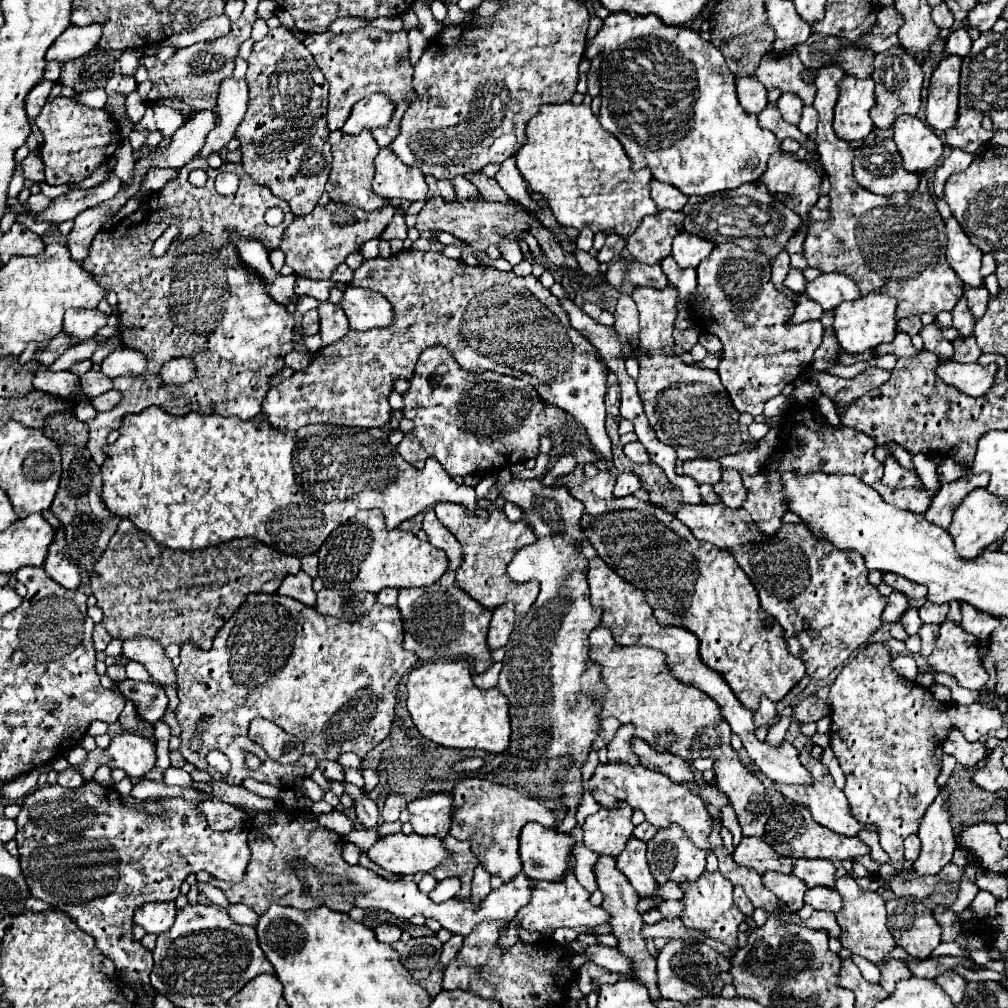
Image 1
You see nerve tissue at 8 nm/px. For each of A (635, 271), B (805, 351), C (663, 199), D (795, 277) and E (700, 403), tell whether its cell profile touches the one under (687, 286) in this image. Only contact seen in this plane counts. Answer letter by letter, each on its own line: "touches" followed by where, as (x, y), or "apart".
A: touches (664, 272)
B: touches (696, 286)
C: apart
D: apart
E: touches (675, 287)

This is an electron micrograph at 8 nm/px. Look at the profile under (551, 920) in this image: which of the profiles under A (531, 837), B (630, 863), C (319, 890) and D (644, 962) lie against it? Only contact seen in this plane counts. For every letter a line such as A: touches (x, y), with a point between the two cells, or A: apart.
A: touches (555, 879)
B: apart
C: touches (526, 904)
D: touches (605, 911)

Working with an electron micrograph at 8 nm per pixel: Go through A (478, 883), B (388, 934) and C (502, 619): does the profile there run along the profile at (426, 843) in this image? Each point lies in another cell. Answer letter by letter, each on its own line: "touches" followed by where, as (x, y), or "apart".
A: apart
B: apart
C: apart

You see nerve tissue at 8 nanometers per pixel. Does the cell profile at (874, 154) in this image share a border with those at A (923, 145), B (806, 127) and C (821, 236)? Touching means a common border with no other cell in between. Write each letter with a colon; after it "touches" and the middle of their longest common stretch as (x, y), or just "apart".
A: touches (901, 158)
B: apart
C: touches (858, 182)

